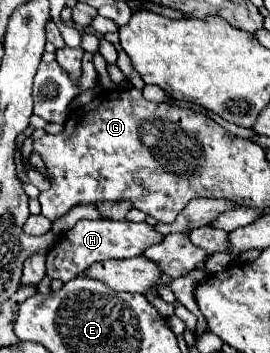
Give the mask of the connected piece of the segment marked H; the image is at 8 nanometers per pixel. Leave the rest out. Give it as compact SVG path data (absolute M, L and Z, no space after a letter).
M80 219L66 235L48 251L46 255L46 273L50 279L62 279L64 283L72 277L80 275L96 261L104 259L126 259L138 257L146 247L156 245L164 239L150 223L134 223L134 221L114 221L114 219Z

